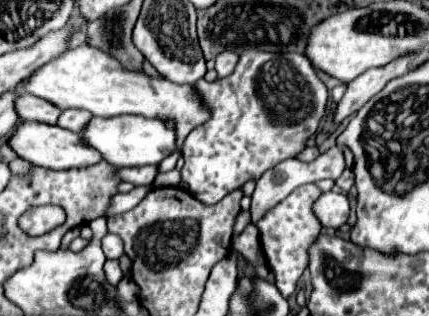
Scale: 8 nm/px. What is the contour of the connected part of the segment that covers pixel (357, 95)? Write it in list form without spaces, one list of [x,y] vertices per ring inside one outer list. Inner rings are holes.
[[[402,56],[402,60],[390,62],[390,64],[386,64],[386,68],[370,68],[362,76],[358,76],[356,80],[352,80],[348,84],[348,88],[346,88],[346,94],[336,104],[336,110],[334,110],[334,126],[338,126],[350,114],[358,112],[394,76],[402,76],[402,72],[408,70],[410,60],[412,60],[410,56]]]

